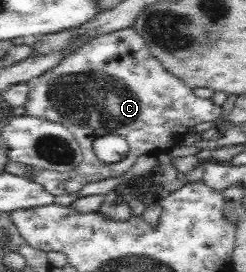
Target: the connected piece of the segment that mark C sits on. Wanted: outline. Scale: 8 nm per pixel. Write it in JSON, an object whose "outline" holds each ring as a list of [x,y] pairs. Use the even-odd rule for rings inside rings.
{"outline":[[[132,27],[94,36],[76,50],[69,52],[41,75],[30,79],[26,84],[28,94],[23,105],[24,113],[31,117],[45,118],[64,125],[78,141],[84,153],[81,165],[77,165],[75,169],[68,172],[31,167],[24,173],[29,181],[41,185],[47,193],[53,196],[75,193],[91,181],[122,176],[125,171],[131,169],[141,155],[150,153],[157,156],[161,149],[171,151],[180,144],[182,138],[191,129],[193,130],[197,123],[218,120],[221,113],[221,107],[213,104],[209,98],[198,98],[192,89],[165,70],[159,61],[150,54],[146,42],[138,33],[135,33]],[[105,135],[118,135],[125,138],[128,160],[115,163],[101,161],[101,158],[95,154],[93,143],[95,143],[95,138],[105,137]]]}

